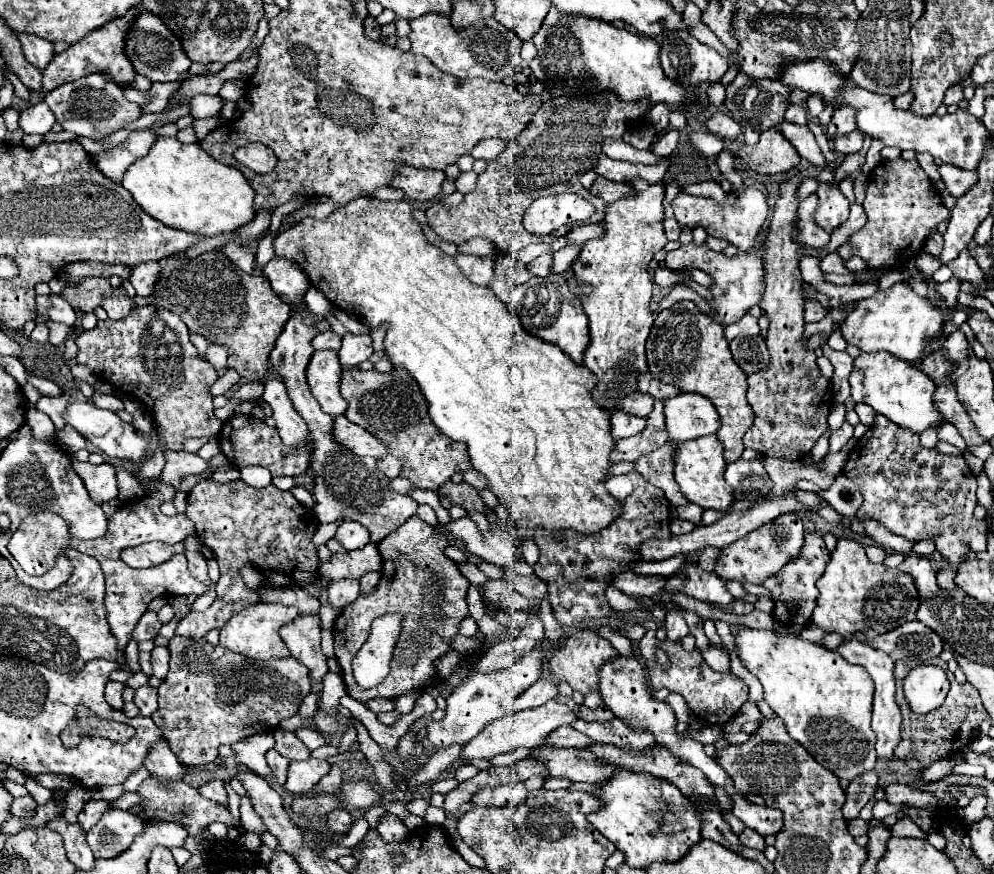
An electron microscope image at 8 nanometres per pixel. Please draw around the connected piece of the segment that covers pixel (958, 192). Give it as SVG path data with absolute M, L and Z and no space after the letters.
M941 165L939 173L943 179L945 191L953 197L961 197L977 181L975 171L961 171L959 167L953 167L953 165Z

